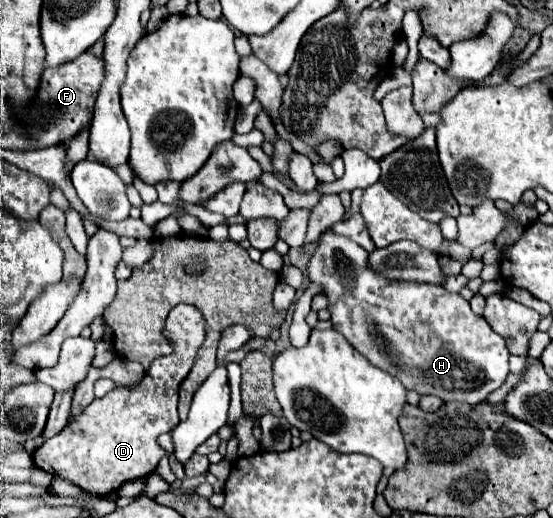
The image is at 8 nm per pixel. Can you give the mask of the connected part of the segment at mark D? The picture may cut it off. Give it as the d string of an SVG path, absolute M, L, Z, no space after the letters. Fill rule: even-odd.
M177 305L169 315L167 325L173 325L175 351L153 359L139 383L117 385L117 389L109 391L105 397L95 399L59 435L47 439L33 453L33 461L39 469L97 495L115 493L125 481L141 479L155 471L159 459L167 453L157 443L157 437L171 433L179 423L179 385L191 371L197 347L205 339L205 319L191 305Z

